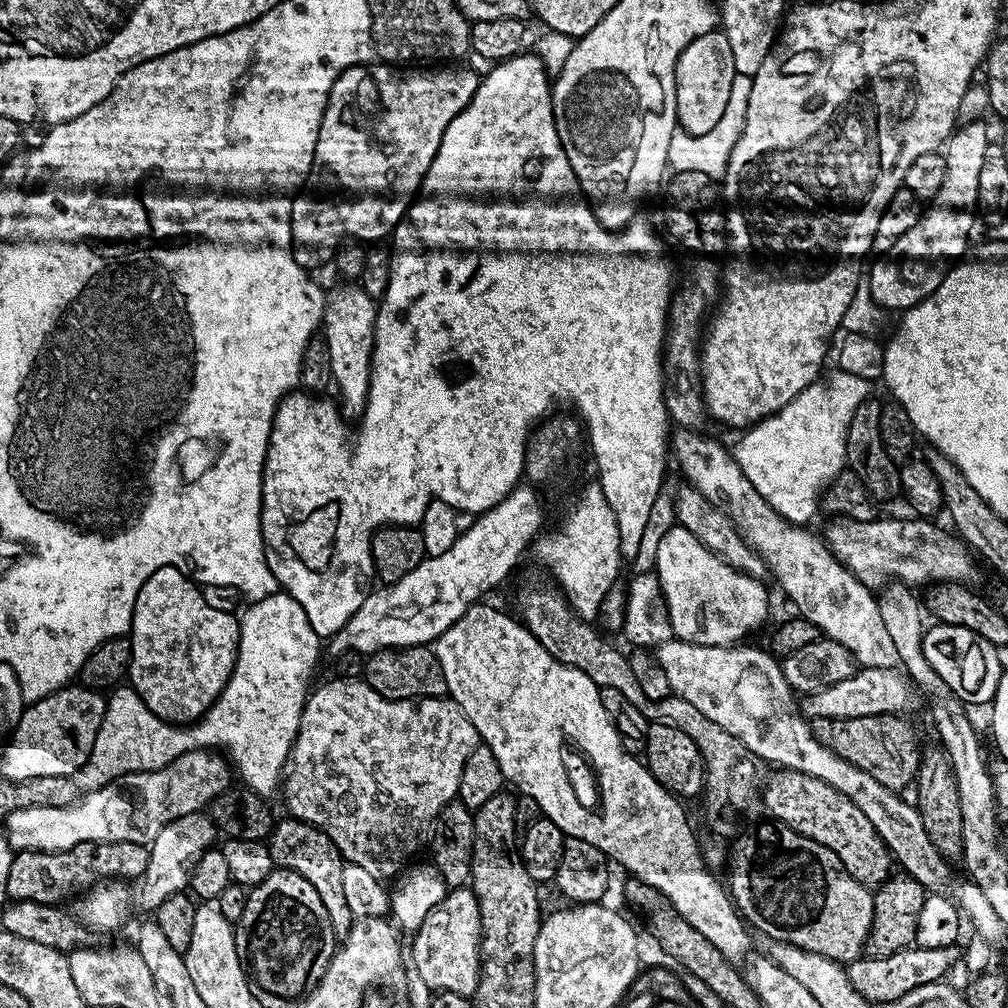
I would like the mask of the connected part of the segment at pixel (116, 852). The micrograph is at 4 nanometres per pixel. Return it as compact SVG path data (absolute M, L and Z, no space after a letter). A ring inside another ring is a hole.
M78 842L78 846L61 852L16 852L6 878L7 899L59 905L72 888L88 890L100 881L117 878L135 881L146 870L149 851L149 845L134 842Z

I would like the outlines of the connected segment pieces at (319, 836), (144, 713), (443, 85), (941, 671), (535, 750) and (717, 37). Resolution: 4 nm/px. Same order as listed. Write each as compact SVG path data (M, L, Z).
M287 819L275 821L272 834L266 841L273 865L302 874L302 878L306 878L306 882L314 886L318 898L322 898L322 906L326 906L326 914L330 914L330 922L337 937L343 938L347 936L354 923L350 906L346 906L346 893L342 887L342 870L346 861L340 855L338 846L334 846L332 839L323 830L308 824L305 820Z
M283 590L247 606L248 613L239 617L240 641L236 651L236 665L222 694L212 703L208 713L187 726L171 724L169 720L155 716L129 685L117 685L107 695L107 708L95 736L90 758L74 777L79 789L92 791L127 773L153 772L182 758L187 752L222 750L235 775L244 779L241 780L243 787L265 798L272 798L275 792L277 795L281 791L282 777L290 763L292 744L298 734L300 715L310 695L310 688L296 681L296 672L308 672L319 662L322 637L316 633L314 626L310 626L306 610Z
M369 62L366 64L354 64L349 66L345 72L340 73L340 77L332 81L332 89L328 92L328 104L322 114L322 122L318 130L316 139L315 163L320 168L320 176L328 183L329 192L324 192L319 196L312 192L304 200L304 213L297 220L292 220L286 225L290 233L290 244L294 249L295 255L302 258L305 268L315 270L324 259L329 259L329 250L335 249L344 237L352 237L361 242L380 242L383 238L391 237L395 232L398 222L408 213L408 206L414 197L419 193L421 184L424 183L424 176L430 170L430 162L434 162L434 154L442 142L442 134L446 126L457 116L469 102L474 98L476 87L481 82L481 77L476 76L472 68L456 68L460 66L440 66L437 72L408 72L412 70L401 70L399 67L383 62Z
M939 622L933 623L923 633L921 650L925 654L926 661L933 667L934 673L942 678L950 690L964 702L965 705L984 704L991 705L992 699L996 697L998 682L1002 665L997 645L986 642L974 630L966 630L962 626L950 626Z
M477 602L470 610L466 610L466 614L462 614L462 618L458 618L458 622L454 622L454 626L450 626L450 630L443 632L434 641L434 651L442 666L442 674L446 678L448 696L464 711L466 718L470 718L474 730L480 735L483 747L489 748L494 754L494 758L498 758L498 766L502 766L505 781L509 785L516 784L515 791L519 795L534 798L546 819L554 822L554 826L558 826L558 830L562 830L565 837L582 838L582 842L590 842L590 846L598 846L598 850L602 850L602 854L608 857L609 861L616 863L617 860L628 871L629 877L641 880L643 884L649 884L654 890L661 892L676 914L686 922L690 922L690 926L694 926L694 930L698 930L698 934L702 934L702 938L706 938L706 942L710 942L715 948L722 950L722 954L728 960L739 962L740 959L743 961L749 955L749 929L735 905L730 901L729 895L720 890L715 878L708 873L710 871L709 865L702 852L700 856L700 844L696 841L691 826L688 825L688 816L684 813L683 806L680 805L683 803L658 783L654 774L650 774L647 763L639 755L637 755L638 757L631 756L624 749L626 747L625 741L618 734L614 722L610 722L610 714L606 714L606 706L602 706L600 687L596 685L594 678L582 674L582 670L558 662L549 654L546 646L542 646L542 642L538 642L538 638L534 638L534 634L530 634L530 630L524 627L515 615L507 616L506 613L491 608L488 602Z
M717 30L696 36L676 63L676 119L683 131L692 136L706 134L722 122L722 114L726 114L726 102L730 102L730 86L734 86L736 77L734 70L734 53L730 51L730 42L724 37L723 31Z

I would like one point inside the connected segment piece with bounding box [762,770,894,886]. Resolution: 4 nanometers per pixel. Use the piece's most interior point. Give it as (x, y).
(810, 807)

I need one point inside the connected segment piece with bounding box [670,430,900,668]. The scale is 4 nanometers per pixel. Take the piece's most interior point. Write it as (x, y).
(824, 591)

